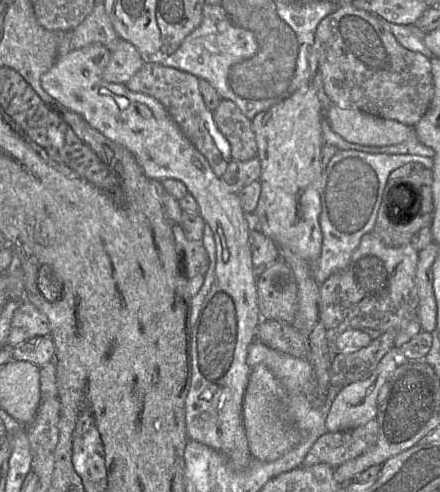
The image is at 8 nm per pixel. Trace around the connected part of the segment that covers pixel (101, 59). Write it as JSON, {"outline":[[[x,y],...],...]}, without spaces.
{"outline":[[[93,43],[84,46],[79,49],[72,49],[69,53],[64,56],[57,56],[54,65],[42,75],[41,86],[42,88],[56,101],[67,109],[81,115],[91,127],[98,130],[106,138],[122,145],[128,151],[130,151],[135,157],[137,163],[143,170],[146,177],[150,180],[164,180],[164,179],[177,179],[181,181],[187,188],[188,192],[195,198],[199,206],[199,214],[204,219],[205,223],[211,227],[213,232],[215,246],[216,246],[216,264],[215,264],[215,278],[211,286],[210,291],[206,295],[198,318],[193,325],[193,328],[189,332],[189,342],[190,342],[190,360],[191,360],[191,383],[190,388],[185,400],[185,426],[188,436],[188,440],[194,440],[198,443],[207,445],[215,450],[220,451],[226,455],[232,464],[238,468],[245,468],[253,462],[252,456],[250,454],[248,440],[246,437],[246,431],[243,422],[243,400],[247,384],[249,381],[249,375],[251,372],[251,367],[247,363],[248,351],[251,343],[256,339],[256,332],[258,325],[261,320],[259,308],[258,308],[258,294],[257,294],[257,276],[254,272],[252,264],[252,251],[249,242],[249,232],[250,229],[245,219],[245,211],[243,210],[239,197],[236,193],[230,191],[226,185],[223,183],[221,178],[218,178],[206,158],[196,149],[196,147],[185,137],[179,126],[169,115],[165,107],[154,97],[146,95],[144,93],[132,92],[124,84],[109,83],[102,79],[102,73],[109,63],[110,52],[108,47],[101,43]]]}

